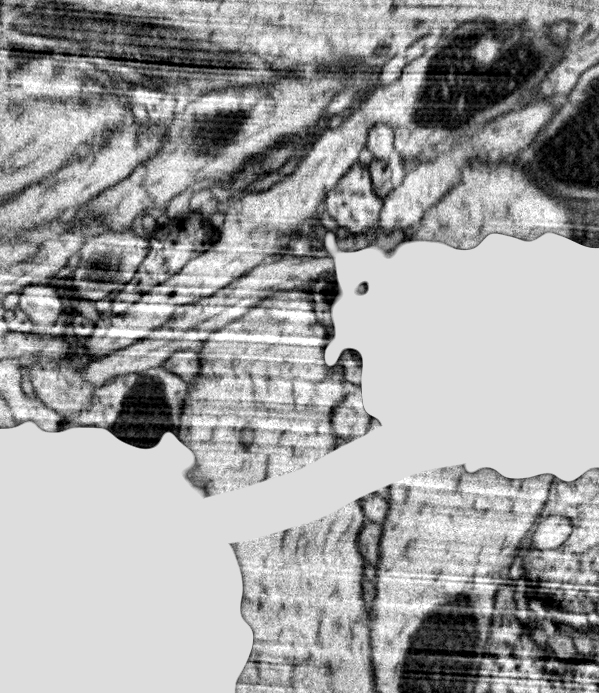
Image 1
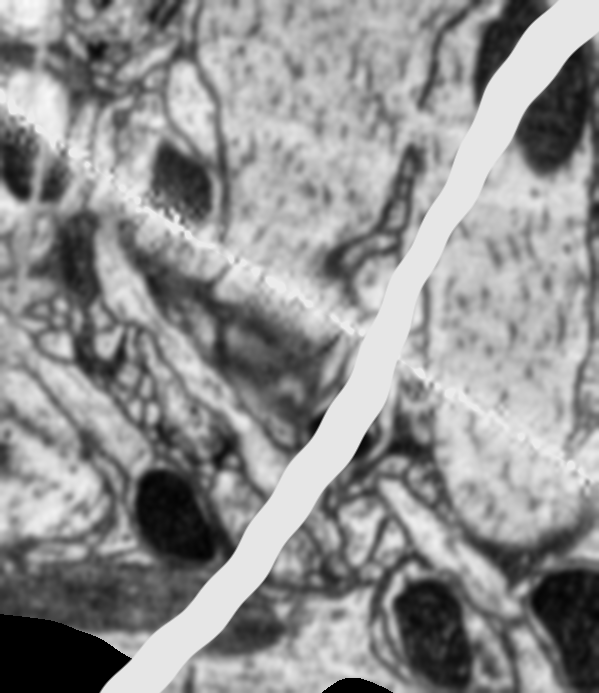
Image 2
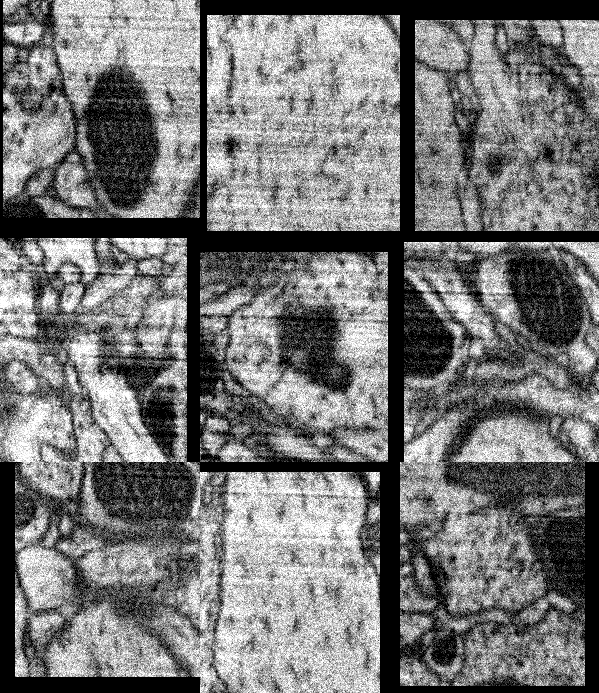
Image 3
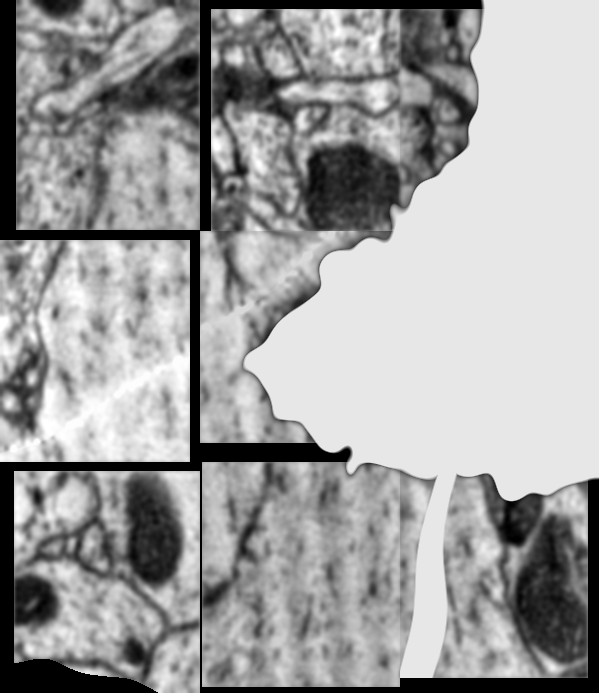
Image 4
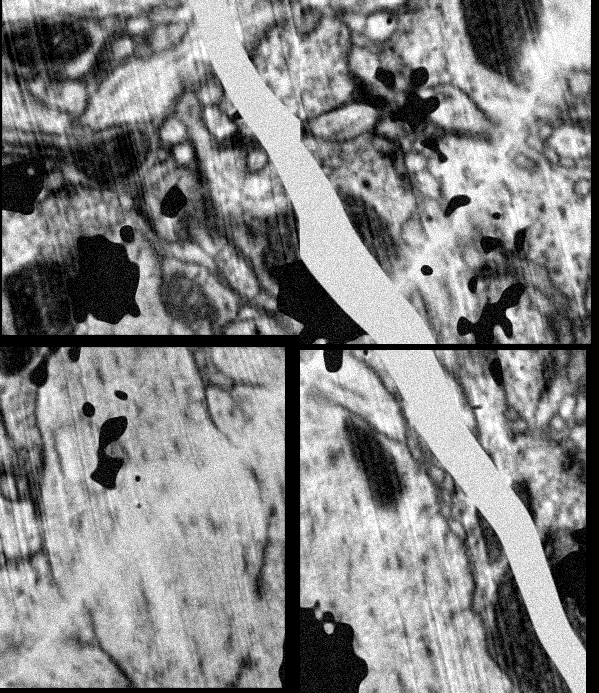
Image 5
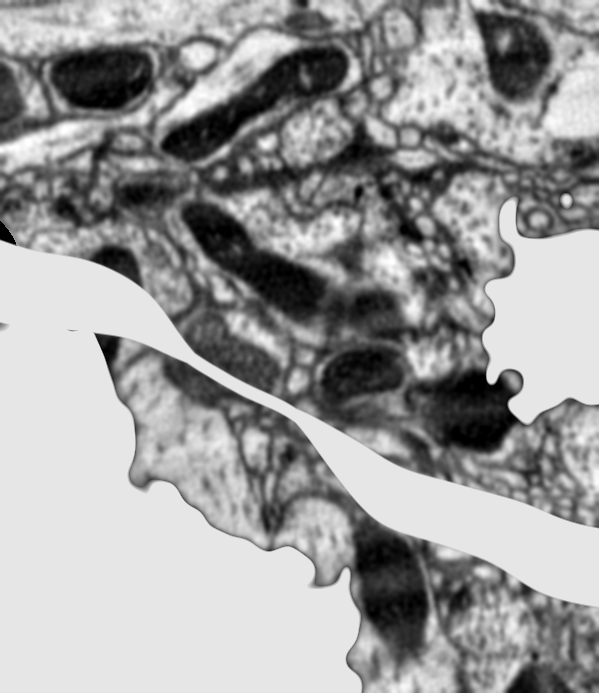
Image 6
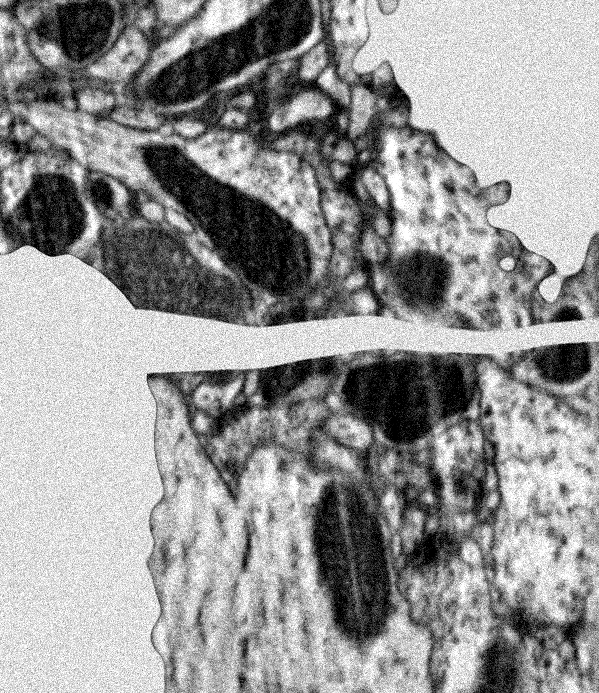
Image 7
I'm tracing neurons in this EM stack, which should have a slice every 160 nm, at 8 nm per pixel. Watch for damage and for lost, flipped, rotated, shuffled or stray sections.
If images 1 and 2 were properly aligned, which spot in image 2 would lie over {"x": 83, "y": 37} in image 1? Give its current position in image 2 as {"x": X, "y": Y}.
{"x": 29, "y": 586}

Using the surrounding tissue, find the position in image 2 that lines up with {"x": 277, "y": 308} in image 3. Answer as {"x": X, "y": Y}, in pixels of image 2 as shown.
{"x": 70, "y": 539}

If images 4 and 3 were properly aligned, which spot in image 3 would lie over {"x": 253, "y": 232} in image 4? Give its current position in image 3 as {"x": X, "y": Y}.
{"x": 47, "y": 553}

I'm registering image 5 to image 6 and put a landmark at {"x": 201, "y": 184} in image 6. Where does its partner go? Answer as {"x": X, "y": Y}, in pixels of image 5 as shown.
{"x": 154, "y": 143}

